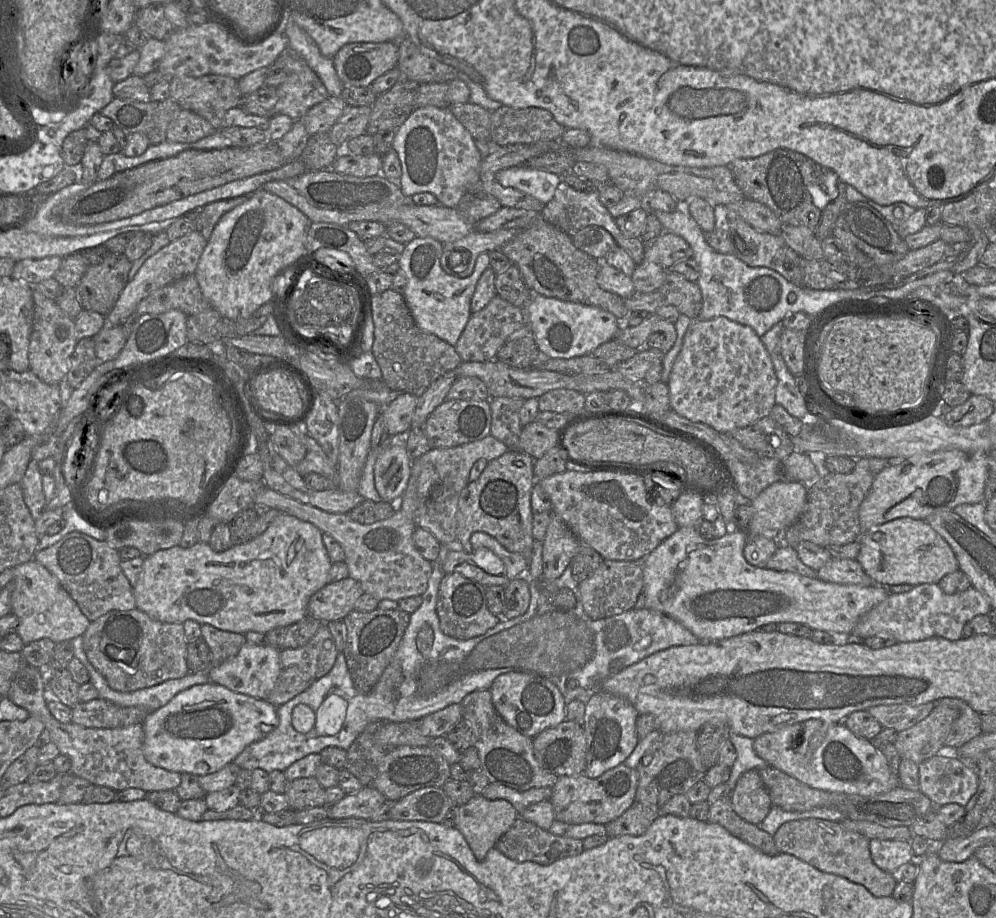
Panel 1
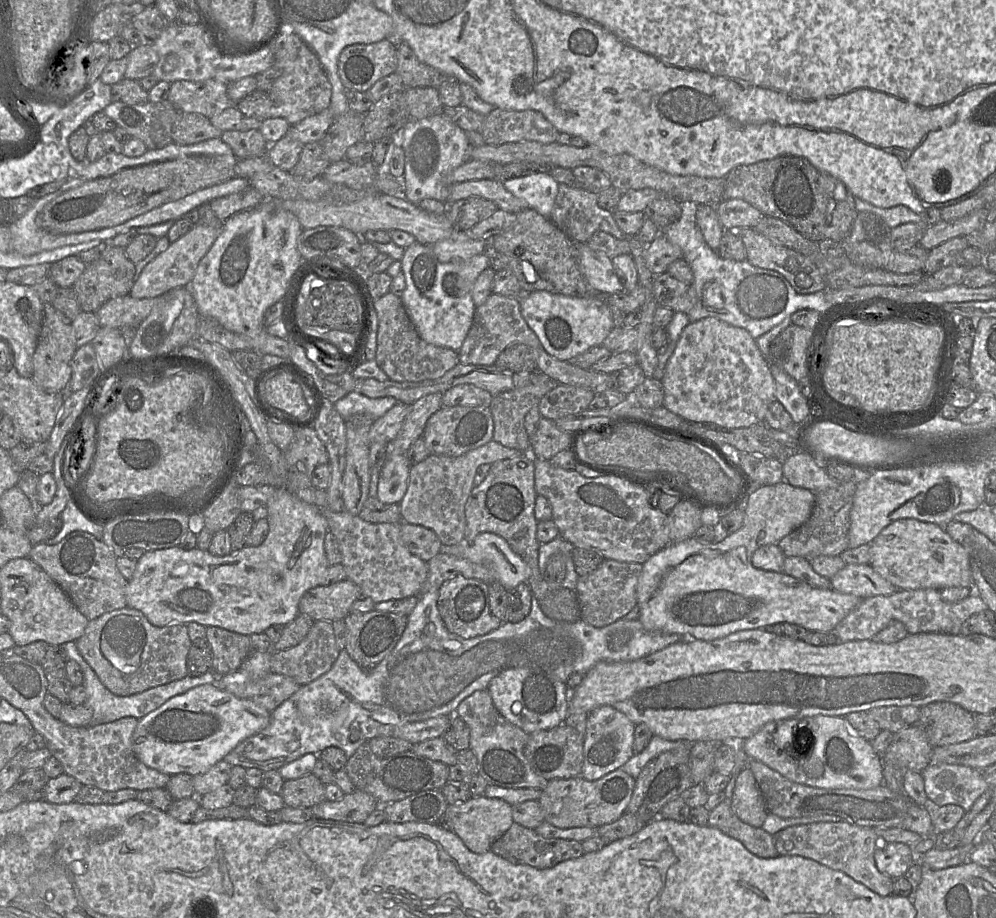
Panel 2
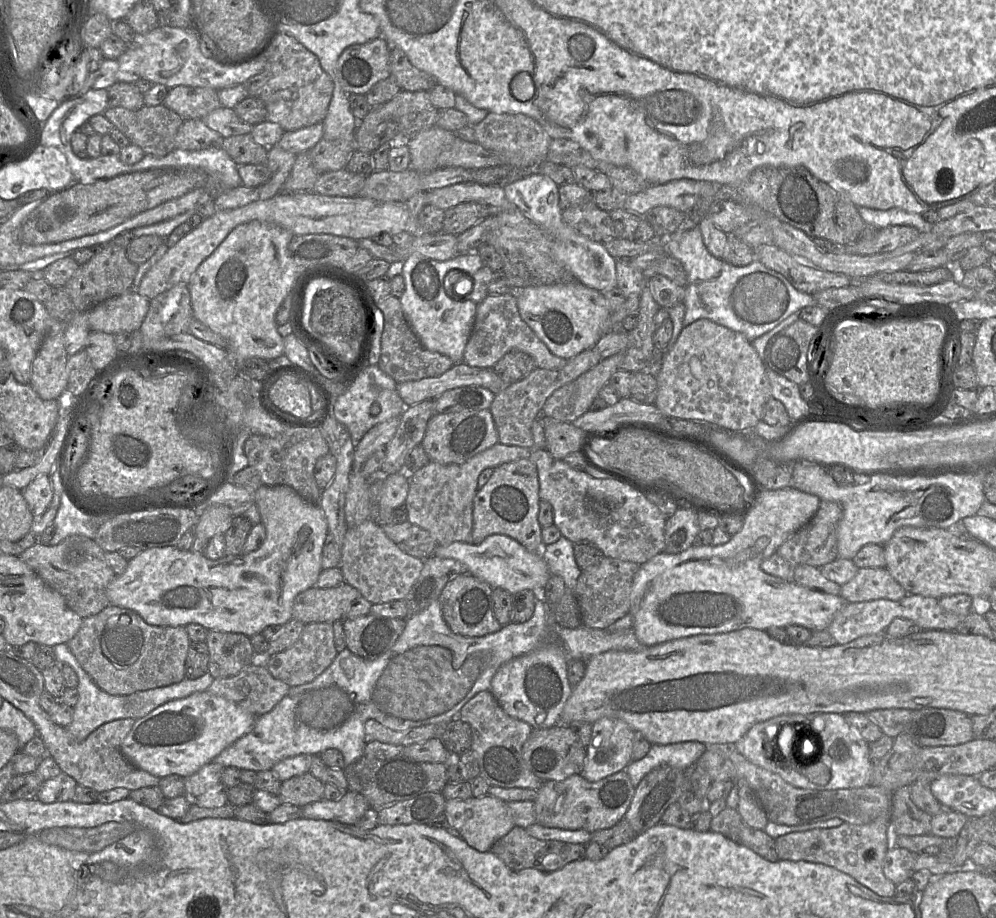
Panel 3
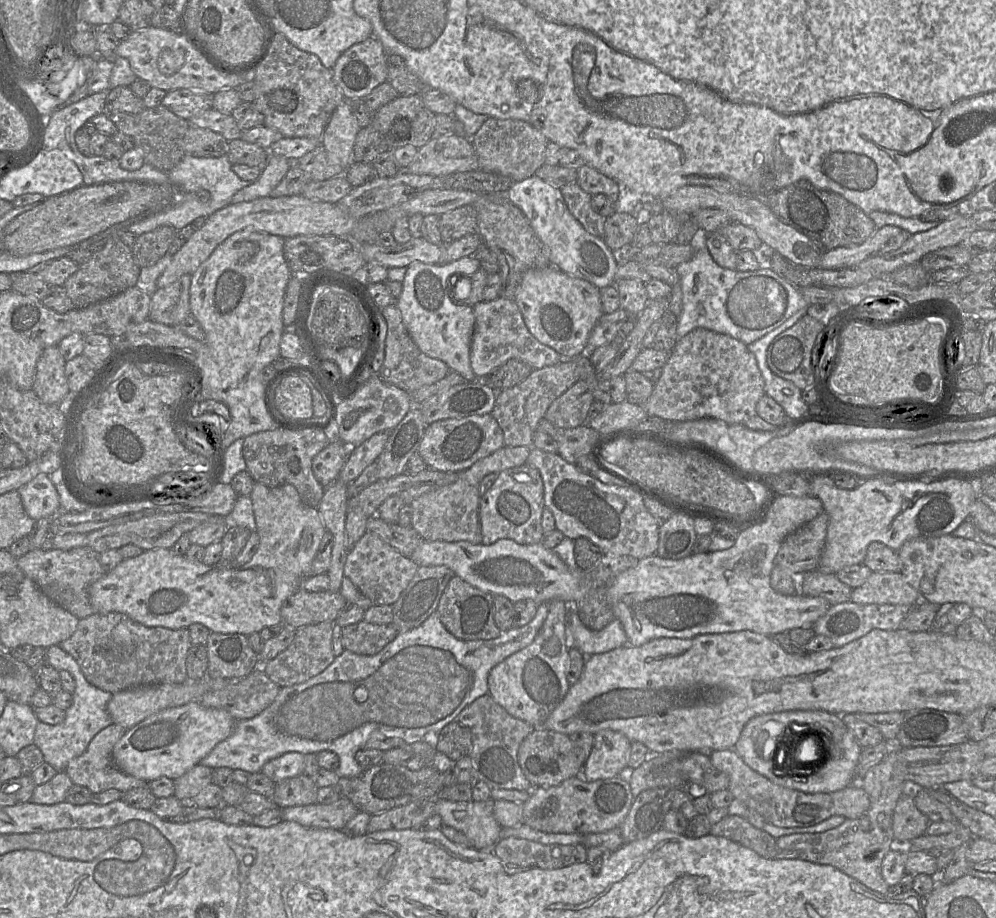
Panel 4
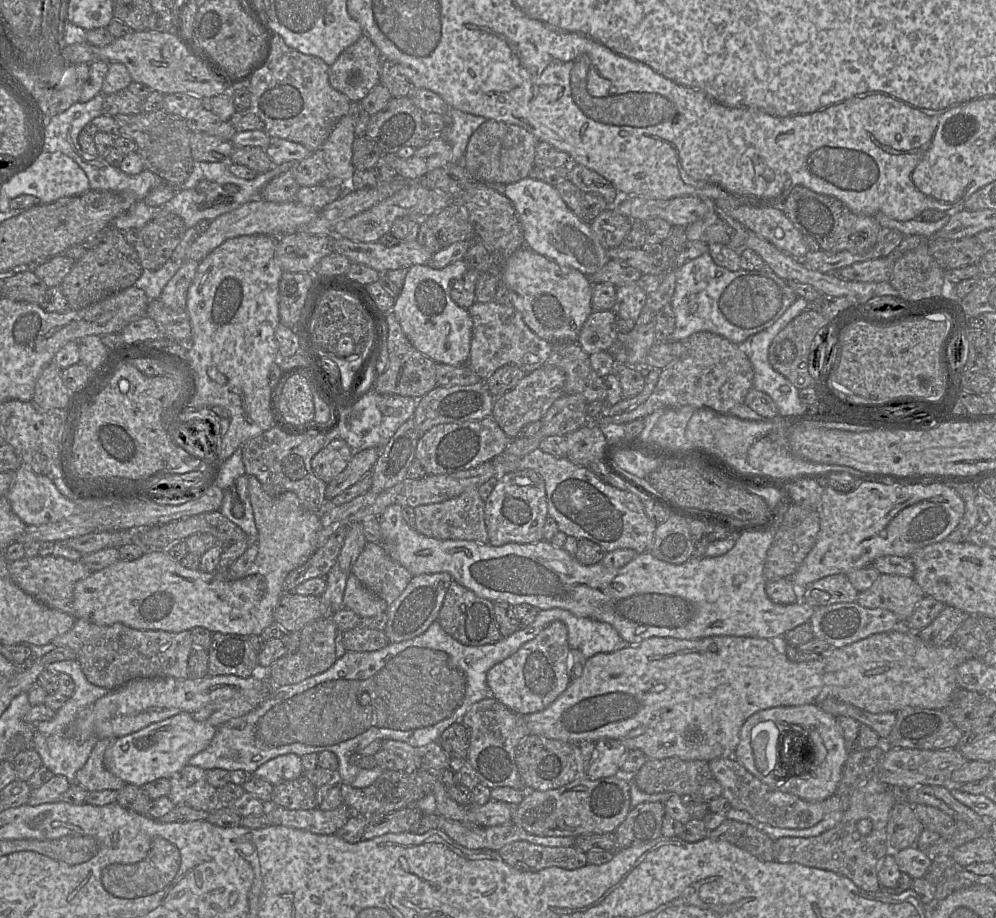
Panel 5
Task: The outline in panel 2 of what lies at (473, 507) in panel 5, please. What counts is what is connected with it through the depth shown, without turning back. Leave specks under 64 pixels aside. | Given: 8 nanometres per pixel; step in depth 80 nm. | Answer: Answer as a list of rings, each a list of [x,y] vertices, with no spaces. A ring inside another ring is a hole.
[[[491,440],[457,457],[430,454],[425,460],[410,466],[407,491],[399,503],[402,522],[433,531],[443,547],[462,543],[466,528],[465,505],[474,488],[478,467],[514,458],[522,453]]]

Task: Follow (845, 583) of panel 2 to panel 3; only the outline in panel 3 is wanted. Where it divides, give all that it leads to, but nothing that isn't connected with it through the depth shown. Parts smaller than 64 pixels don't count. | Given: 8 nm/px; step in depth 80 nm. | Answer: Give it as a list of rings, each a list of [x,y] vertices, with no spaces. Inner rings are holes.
[[[859,568],[855,577],[841,586],[840,597],[853,603],[877,599],[898,601],[908,594],[886,568]]]

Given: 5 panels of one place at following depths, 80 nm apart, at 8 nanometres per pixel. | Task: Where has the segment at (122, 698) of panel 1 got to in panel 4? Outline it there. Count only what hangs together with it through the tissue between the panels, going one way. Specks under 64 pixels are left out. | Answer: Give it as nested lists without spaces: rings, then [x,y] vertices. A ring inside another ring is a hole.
[[[53,645],[46,649],[47,665],[58,671],[68,671],[75,680],[75,690],[72,693],[73,701],[70,707],[65,710],[64,720],[56,725],[38,721],[34,735],[33,743],[41,750],[44,761],[59,772],[64,771],[72,759],[78,757],[86,750],[92,738],[99,731],[112,723],[107,711],[107,704],[113,694],[90,684],[75,659],[59,645]]]

